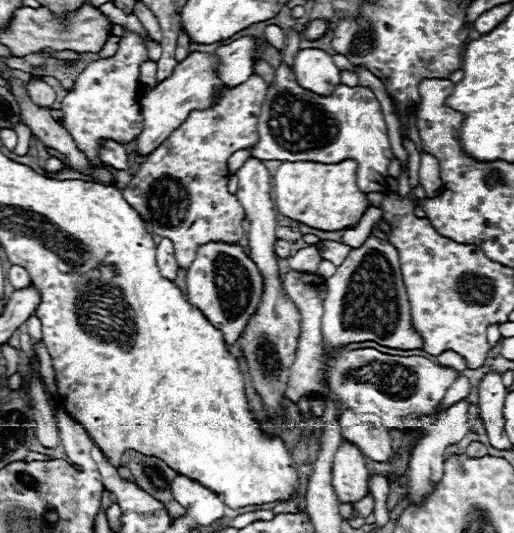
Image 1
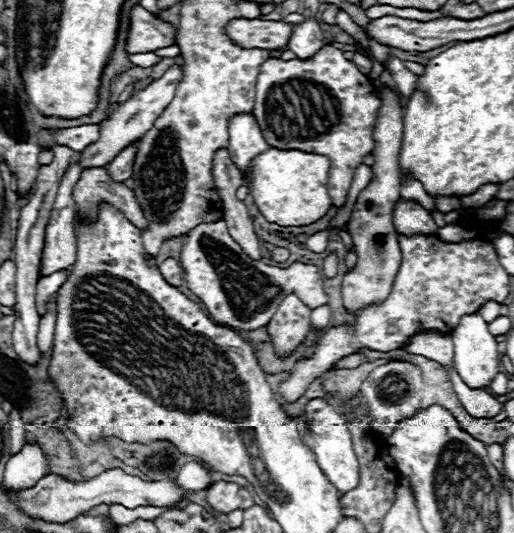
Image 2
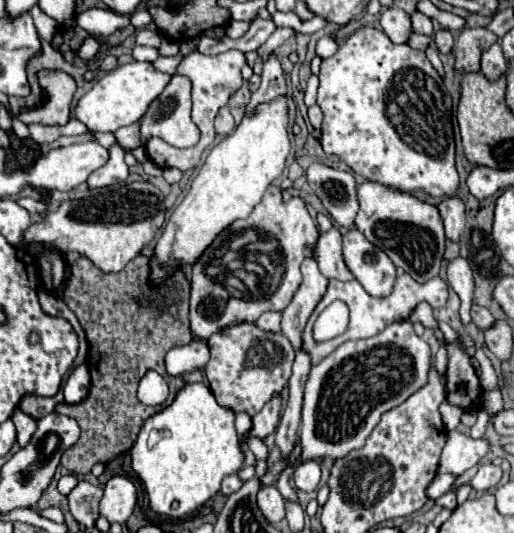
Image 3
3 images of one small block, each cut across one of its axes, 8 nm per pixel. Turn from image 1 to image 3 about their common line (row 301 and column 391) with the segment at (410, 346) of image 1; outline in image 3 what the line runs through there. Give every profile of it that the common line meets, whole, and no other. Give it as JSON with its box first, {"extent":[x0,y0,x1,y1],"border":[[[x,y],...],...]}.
{"extent":[294,320,432,466],"border":[[[406,320],[390,324],[388,328],[384,328],[380,334],[372,338],[348,340],[340,344],[330,356],[326,356],[320,364],[312,366],[310,370],[304,390],[304,406],[302,406],[302,422],[300,422],[302,454],[294,462],[294,466],[314,458],[326,458],[326,456],[342,458],[350,450],[360,448],[386,410],[400,406],[408,396],[412,396],[416,390],[420,390],[426,384],[430,366],[432,366],[430,346],[420,336],[414,334],[412,324]]]}

